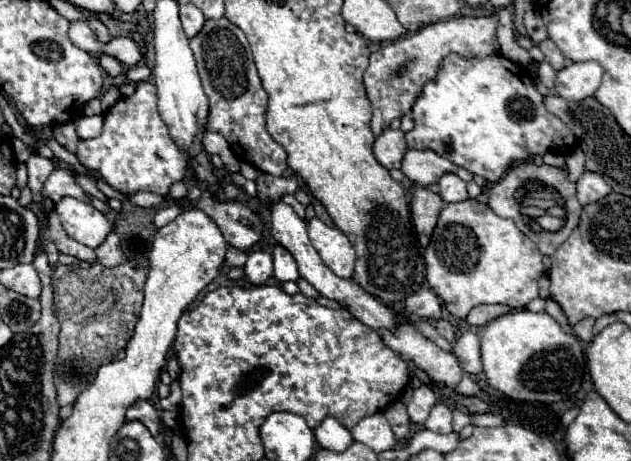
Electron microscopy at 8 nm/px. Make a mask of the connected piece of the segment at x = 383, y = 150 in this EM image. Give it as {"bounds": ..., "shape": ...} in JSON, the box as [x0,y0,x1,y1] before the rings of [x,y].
{"bounds":[373,127,407,169],"shape":[[[389,127],[375,139],[373,145],[373,155],[385,169],[399,169],[405,151],[407,151],[407,143],[403,131]]]}

